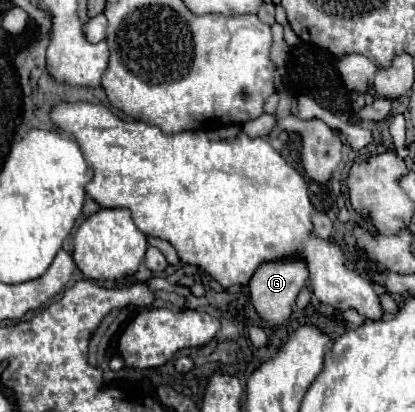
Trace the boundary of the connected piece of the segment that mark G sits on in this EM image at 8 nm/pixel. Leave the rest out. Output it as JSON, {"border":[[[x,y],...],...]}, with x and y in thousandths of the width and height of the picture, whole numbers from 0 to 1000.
{"border":[[[684,629],[670,638],[636,638],[622,648],[622,658],[607,667],[598,701],[602,701],[602,731],[631,779],[641,779],[655,794],[675,794],[704,760],[704,740],[723,711],[723,701],[742,682],[742,653],[733,633],[723,629]]]}

